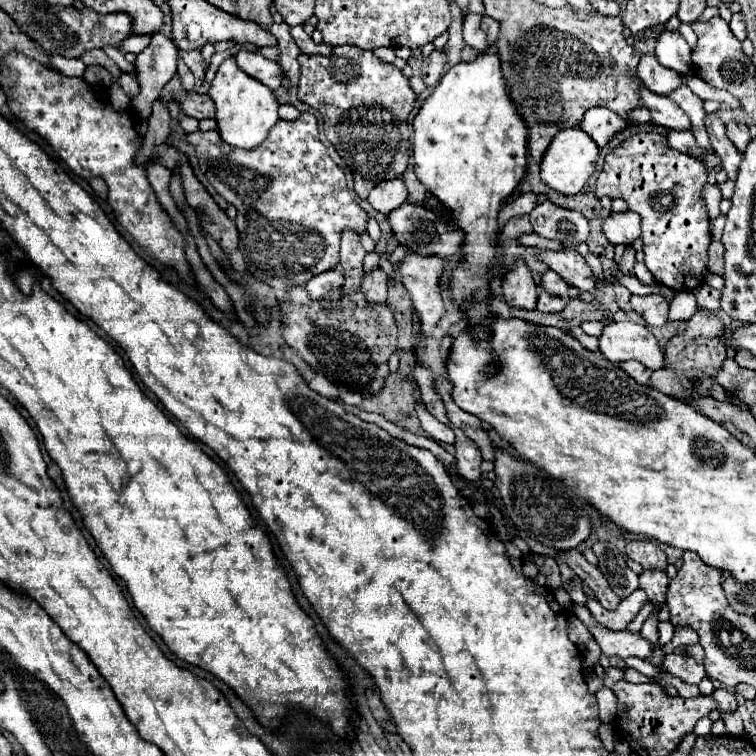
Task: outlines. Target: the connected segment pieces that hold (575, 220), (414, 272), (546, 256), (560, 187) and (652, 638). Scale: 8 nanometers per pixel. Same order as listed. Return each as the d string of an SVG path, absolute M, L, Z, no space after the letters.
M544 200L530 212L530 222L538 236L558 238L566 248L576 248L590 234L588 220L580 212L560 208L550 200Z
M408 252L400 262L402 284L408 290L414 310L420 316L422 330L426 336L432 334L436 322L444 314L442 296L440 296L440 274L444 268L444 260L438 256L418 256Z
M538 250L540 260L552 268L560 278L568 282L568 286L574 286L582 292L594 292L596 290L596 276L584 262L584 258L576 250Z
M578 126L560 130L556 134L556 138L552 140L552 144L548 146L544 158L542 158L542 164L540 164L542 182L548 184L550 188L562 192L564 196L578 194L584 188L584 184L588 182L588 178L594 174L598 154L600 154L598 144L584 130L580 130Z
M650 614L650 616L648 616L648 620L644 622L640 634L642 634L644 638L648 638L648 642L658 644L658 614Z

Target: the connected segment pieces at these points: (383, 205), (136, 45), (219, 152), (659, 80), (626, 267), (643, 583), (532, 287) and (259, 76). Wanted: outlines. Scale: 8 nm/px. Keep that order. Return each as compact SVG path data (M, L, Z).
M394 178L394 180L386 180L378 186L374 186L368 196L368 202L374 210L378 210L382 214L390 214L398 206L402 206L406 202L406 198L408 198L406 184L400 178Z
M132 34L130 38L126 38L122 44L120 44L120 52L126 54L126 52L132 52L132 54L140 54L140 50L144 50L144 46L148 46L150 42L150 34Z
M310 112L300 114L300 118L294 122L278 120L272 126L268 138L256 150L240 150L228 146L220 138L218 130L210 130L210 132L198 130L186 134L186 140L194 146L200 162L200 170L206 172L216 192L220 188L220 192L224 192L226 202L234 204L238 210L238 218L236 218L236 226L240 232L238 250L244 254L248 272L254 274L258 280L266 282L268 286L272 286L274 290L286 292L292 286L306 284L312 276L320 272L336 268L340 260L338 252L340 252L342 230L346 226L350 226L356 232L366 230L368 214L354 202L354 198L346 188L344 170L330 158L324 144L318 140L316 118Z
M644 54L640 58L640 64L638 64L638 78L642 80L642 84L658 94L658 96L668 96L672 90L676 90L676 86L682 84L682 78L678 72L670 70L670 68L664 68L656 56L648 56Z
M626 246L624 256L622 256L620 262L618 262L618 270L624 272L624 274L634 274L634 262L636 262L636 258L634 258L634 248L632 248L632 246Z
M648 570L640 576L640 588L646 592L648 602L654 604L654 608L662 608L666 604L666 592L668 592L670 578L666 572Z
M518 260L514 270L508 270L502 278L502 296L512 308L534 310L538 300L538 286L532 280L532 272L522 260Z
M240 50L238 54L234 54L234 58L242 72L250 74L252 78L262 82L270 90L276 90L280 86L282 70L280 70L278 62L264 58L260 52L246 52L246 50Z

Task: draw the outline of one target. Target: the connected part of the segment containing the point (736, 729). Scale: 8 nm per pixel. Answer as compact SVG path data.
M738 711L725 713L725 719L722 719L725 722L726 733L730 736L737 738L744 738L746 732L743 726L743 720Z

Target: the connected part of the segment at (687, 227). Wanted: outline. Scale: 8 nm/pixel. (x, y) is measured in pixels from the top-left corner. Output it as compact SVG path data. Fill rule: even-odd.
M658 132L636 134L634 138L620 144L606 156L602 174L596 180L596 196L598 198L622 198L630 210L638 212L642 218L642 242L644 242L644 264L654 276L654 280L670 290L694 290L702 284L708 274L708 246L712 242L710 234L710 218L706 204L700 196L706 186L706 168L700 160L680 154L666 146L666 136Z

